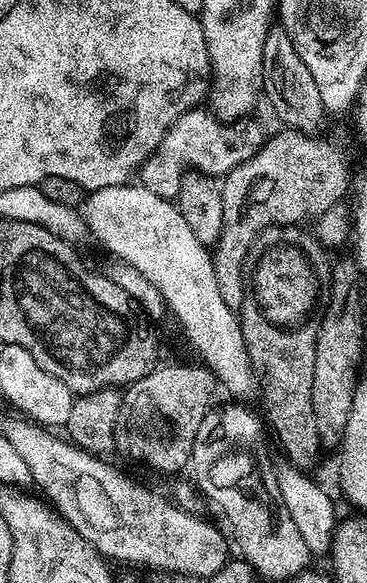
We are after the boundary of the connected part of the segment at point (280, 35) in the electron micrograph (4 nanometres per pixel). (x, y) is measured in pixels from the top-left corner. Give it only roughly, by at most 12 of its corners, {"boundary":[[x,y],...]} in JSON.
{"boundary":[[287,32],[267,33],[263,94],[284,127],[315,134],[327,111]]}

